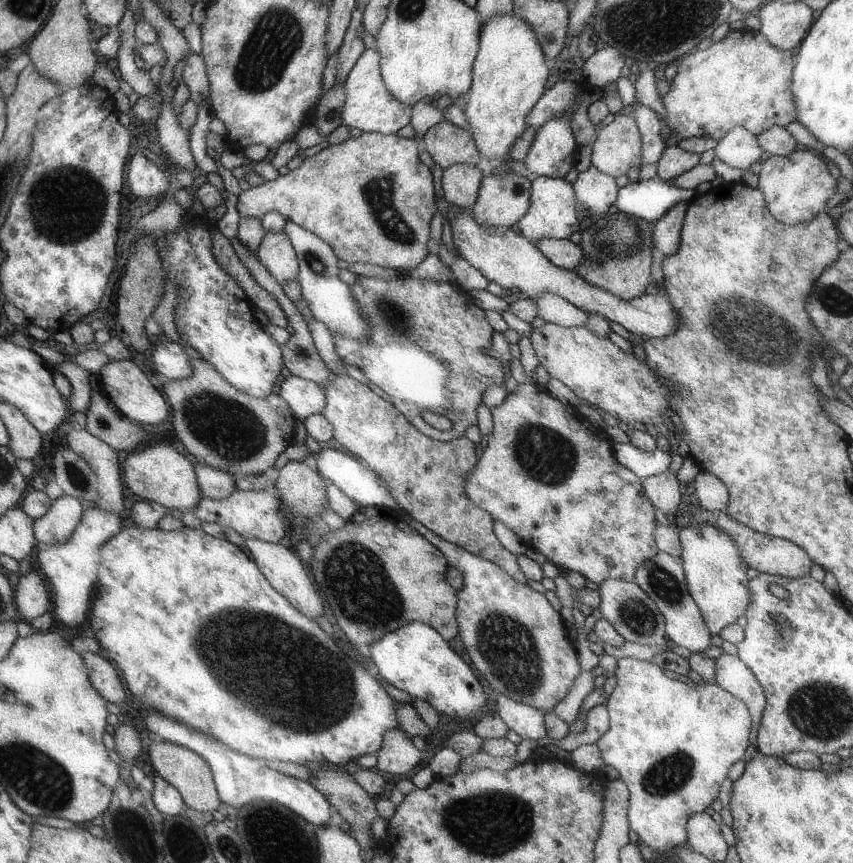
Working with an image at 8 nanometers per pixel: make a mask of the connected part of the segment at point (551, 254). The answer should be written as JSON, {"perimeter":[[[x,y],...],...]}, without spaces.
{"perimeter":[[[541,238],[534,243],[554,266],[561,269],[574,270],[585,257],[581,248],[568,239]]]}

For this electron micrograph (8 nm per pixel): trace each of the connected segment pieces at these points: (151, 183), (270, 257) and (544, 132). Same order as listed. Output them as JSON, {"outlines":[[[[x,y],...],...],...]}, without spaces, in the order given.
{"outlines":[[[[137,152],[131,156],[131,162],[128,163],[127,180],[128,192],[151,198],[159,194],[164,196],[163,192],[167,192],[171,176]]],[[[269,232],[257,250],[257,256],[280,284],[299,282],[298,255],[285,232]]],[[[551,116],[535,136],[535,142],[524,161],[526,172],[531,176],[564,178],[574,166],[575,146],[569,118]]]]}

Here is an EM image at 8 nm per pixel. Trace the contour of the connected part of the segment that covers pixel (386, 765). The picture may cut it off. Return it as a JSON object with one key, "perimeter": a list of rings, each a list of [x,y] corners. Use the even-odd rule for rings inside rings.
{"perimeter":[[[391,730],[387,734],[387,742],[383,742],[383,750],[377,754],[376,768],[395,776],[405,776],[417,766],[423,752],[413,744],[413,740],[403,730]]]}

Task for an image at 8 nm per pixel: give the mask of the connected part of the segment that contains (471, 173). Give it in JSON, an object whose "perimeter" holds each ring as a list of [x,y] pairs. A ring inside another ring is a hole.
{"perimeter":[[[459,163],[444,170],[445,200],[455,206],[472,210],[479,199],[483,172],[477,166]]]}

